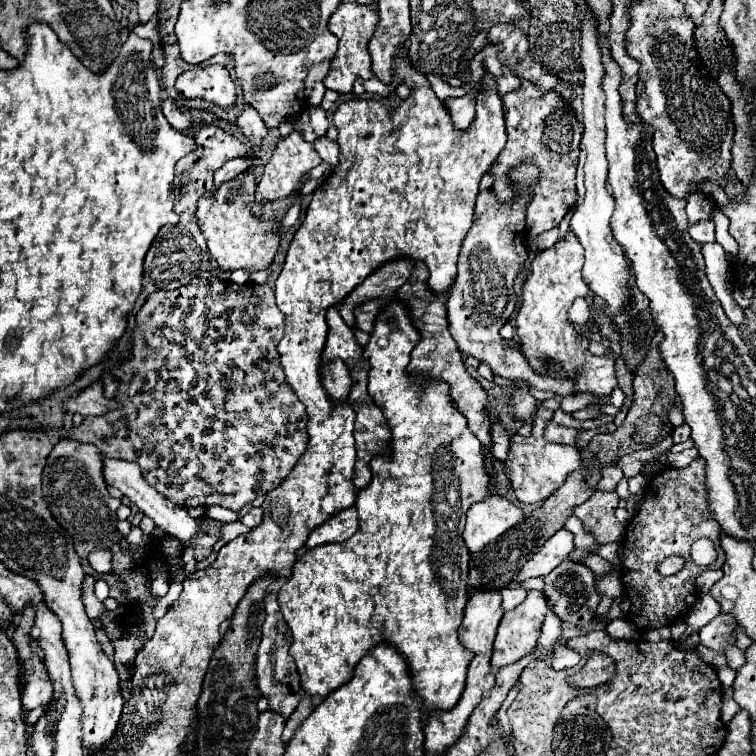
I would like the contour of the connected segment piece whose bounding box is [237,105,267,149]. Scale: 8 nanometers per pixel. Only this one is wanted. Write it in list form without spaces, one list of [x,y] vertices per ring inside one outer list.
[[[245,105],[245,109],[237,115],[237,125],[241,127],[243,135],[249,139],[253,149],[259,149],[263,137],[267,135],[267,127],[263,125],[261,117],[257,115],[257,111],[251,109],[251,105]]]

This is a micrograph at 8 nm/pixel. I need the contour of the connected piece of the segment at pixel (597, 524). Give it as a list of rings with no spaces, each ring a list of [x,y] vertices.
[[[595,491],[583,505],[575,507],[575,517],[579,517],[585,529],[595,535],[599,545],[615,543],[625,537],[625,527],[613,515],[617,505],[617,491]]]

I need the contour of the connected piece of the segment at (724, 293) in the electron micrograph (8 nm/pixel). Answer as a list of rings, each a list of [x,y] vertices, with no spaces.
[[[703,243],[701,253],[707,265],[707,279],[717,295],[723,310],[733,325],[739,326],[743,323],[744,311],[733,299],[733,283],[729,281],[731,265],[727,261],[725,249],[719,243]]]

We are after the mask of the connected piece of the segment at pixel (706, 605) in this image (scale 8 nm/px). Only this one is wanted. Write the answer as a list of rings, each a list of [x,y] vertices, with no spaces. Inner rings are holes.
[[[701,595],[699,601],[695,603],[695,607],[691,609],[689,617],[687,617],[687,625],[691,633],[698,632],[704,627],[717,613],[719,613],[719,605],[713,603],[713,599],[709,595]]]

